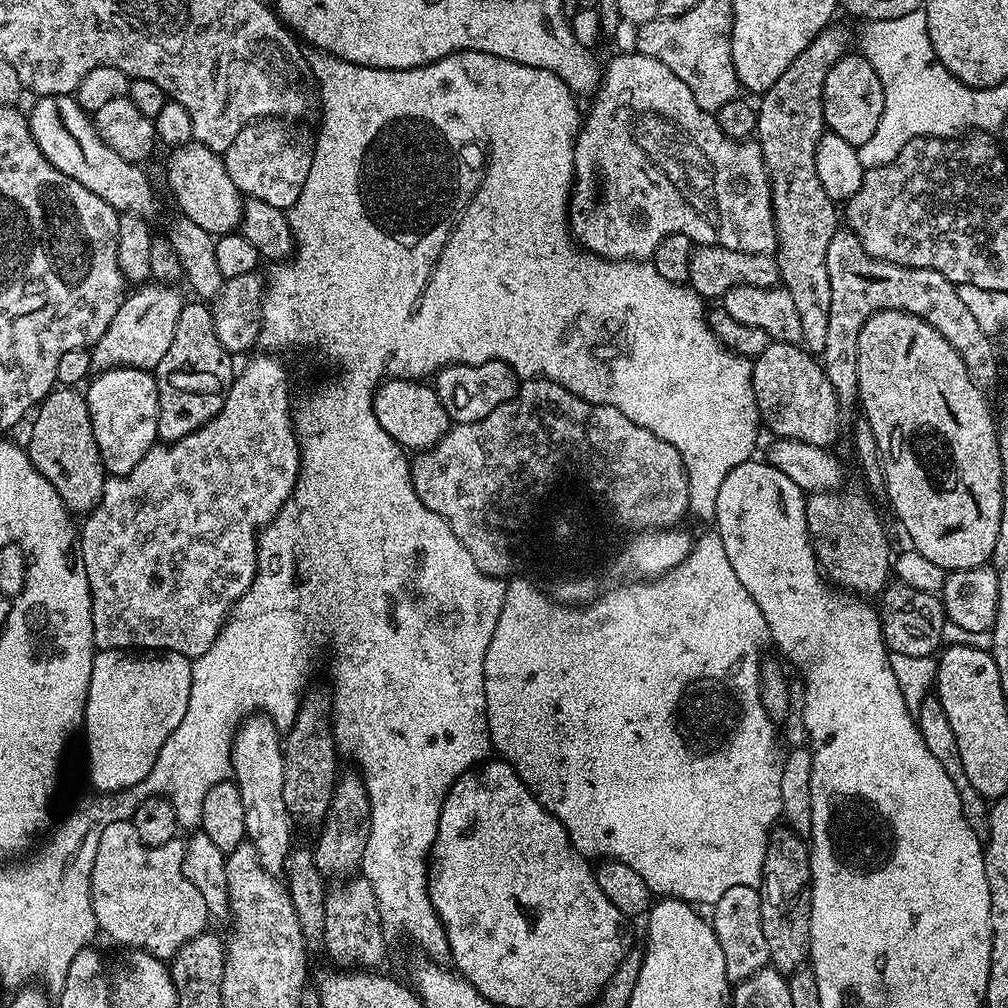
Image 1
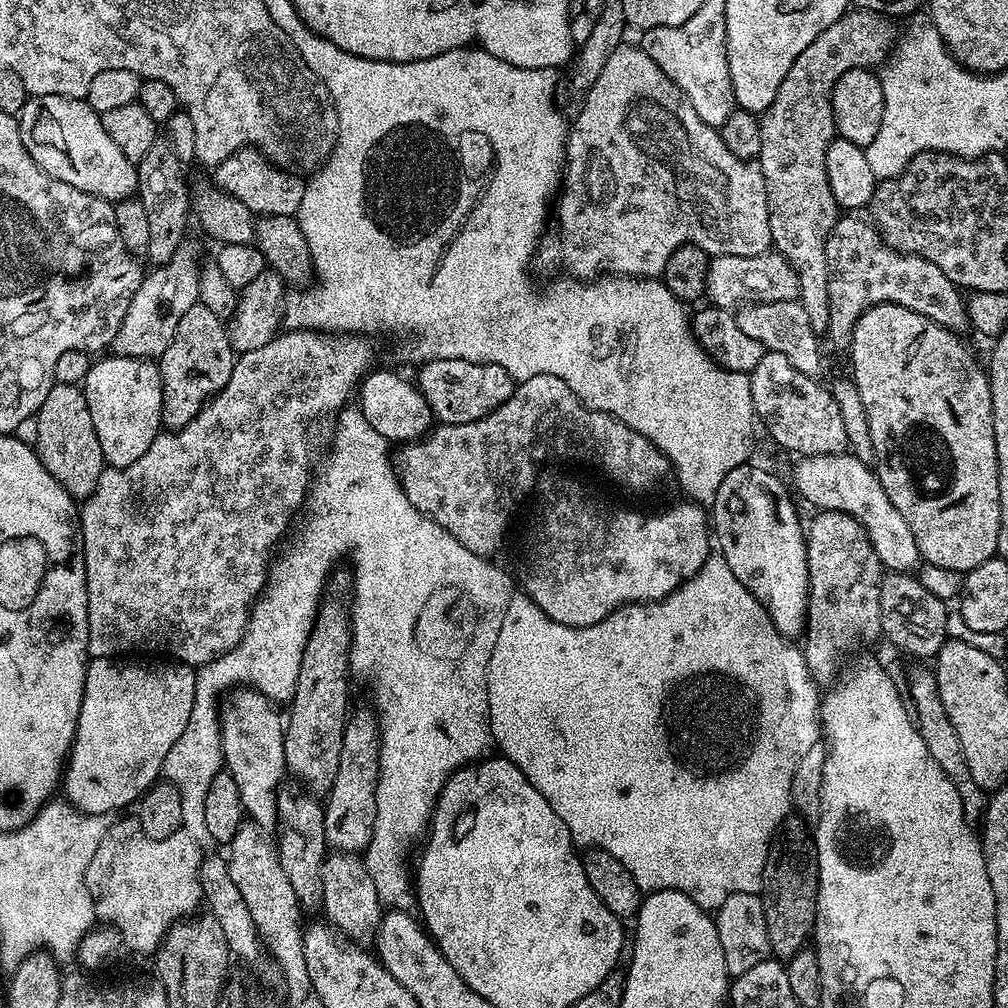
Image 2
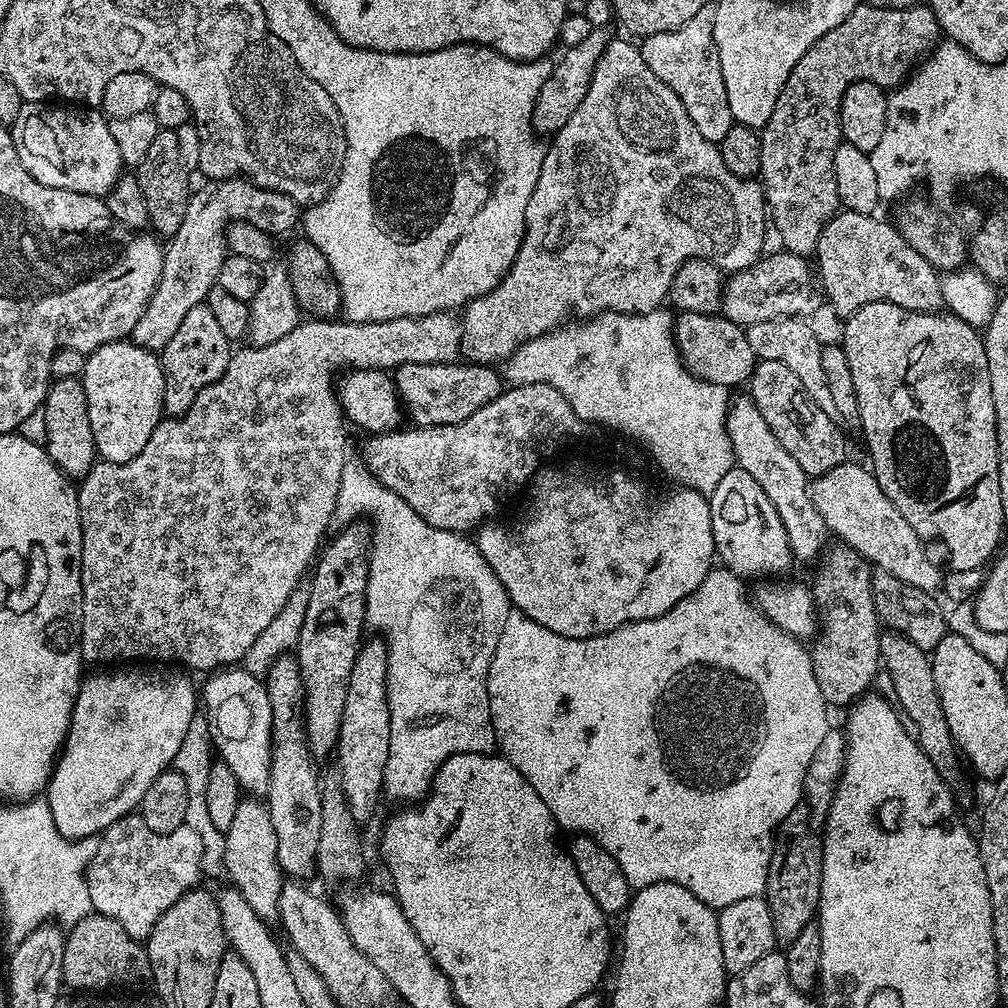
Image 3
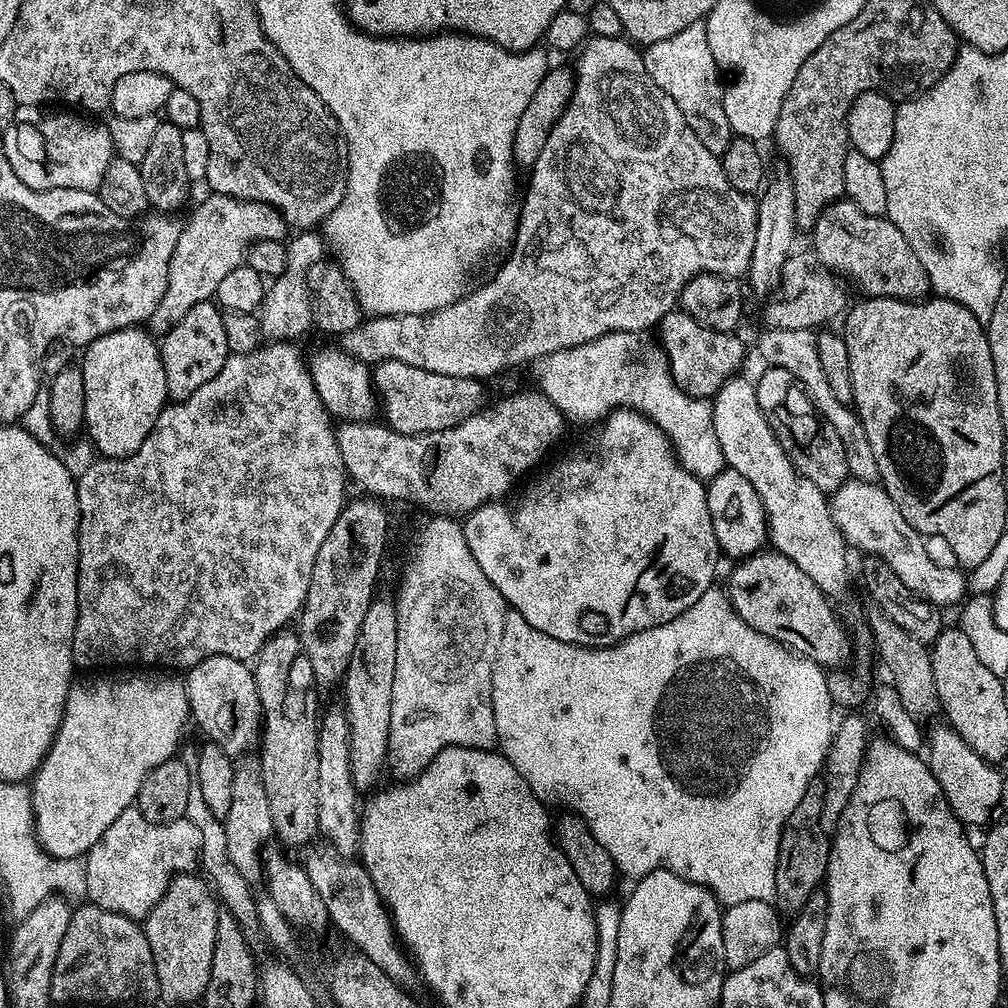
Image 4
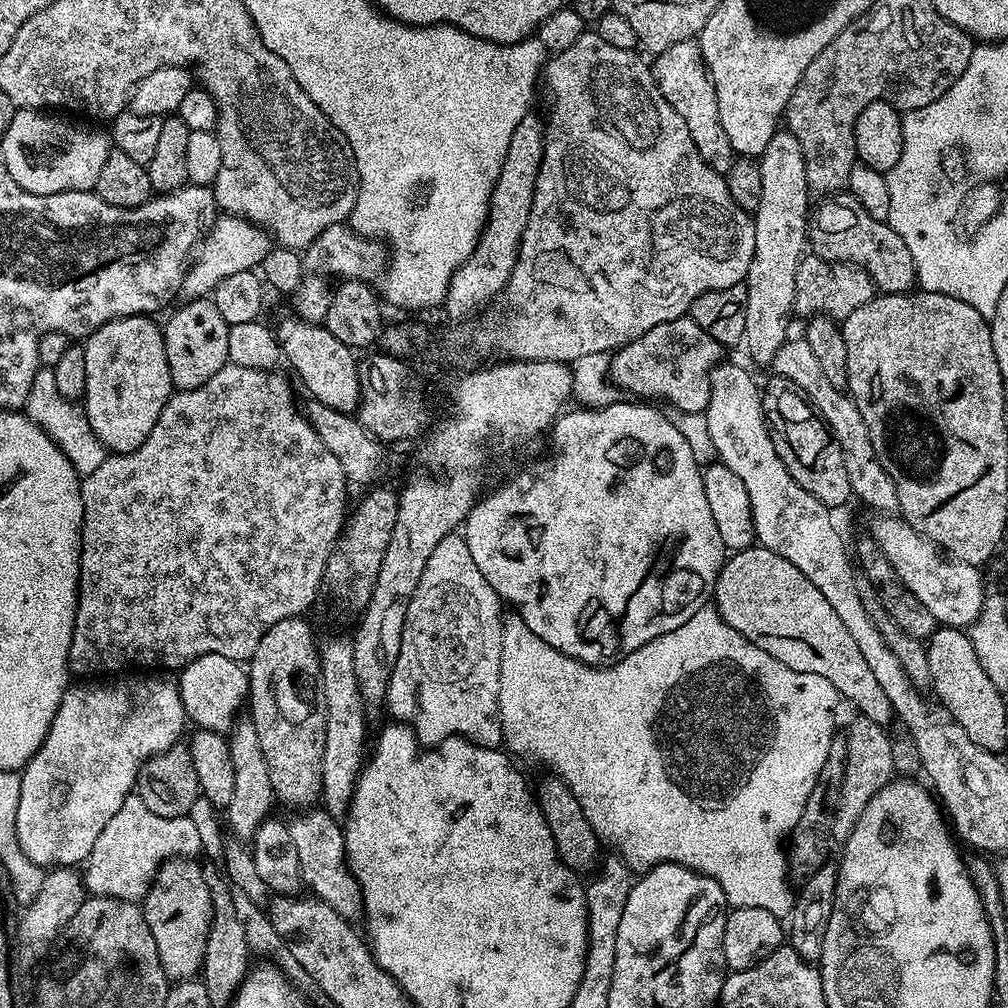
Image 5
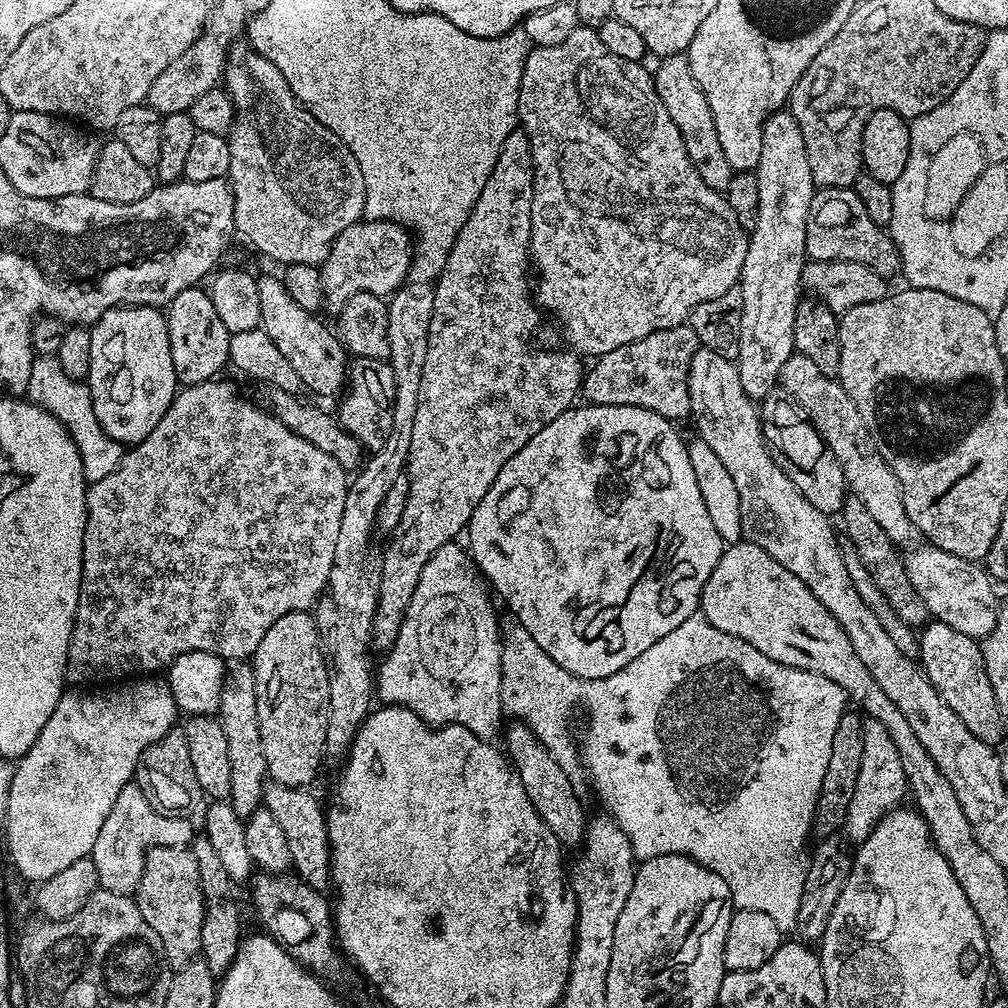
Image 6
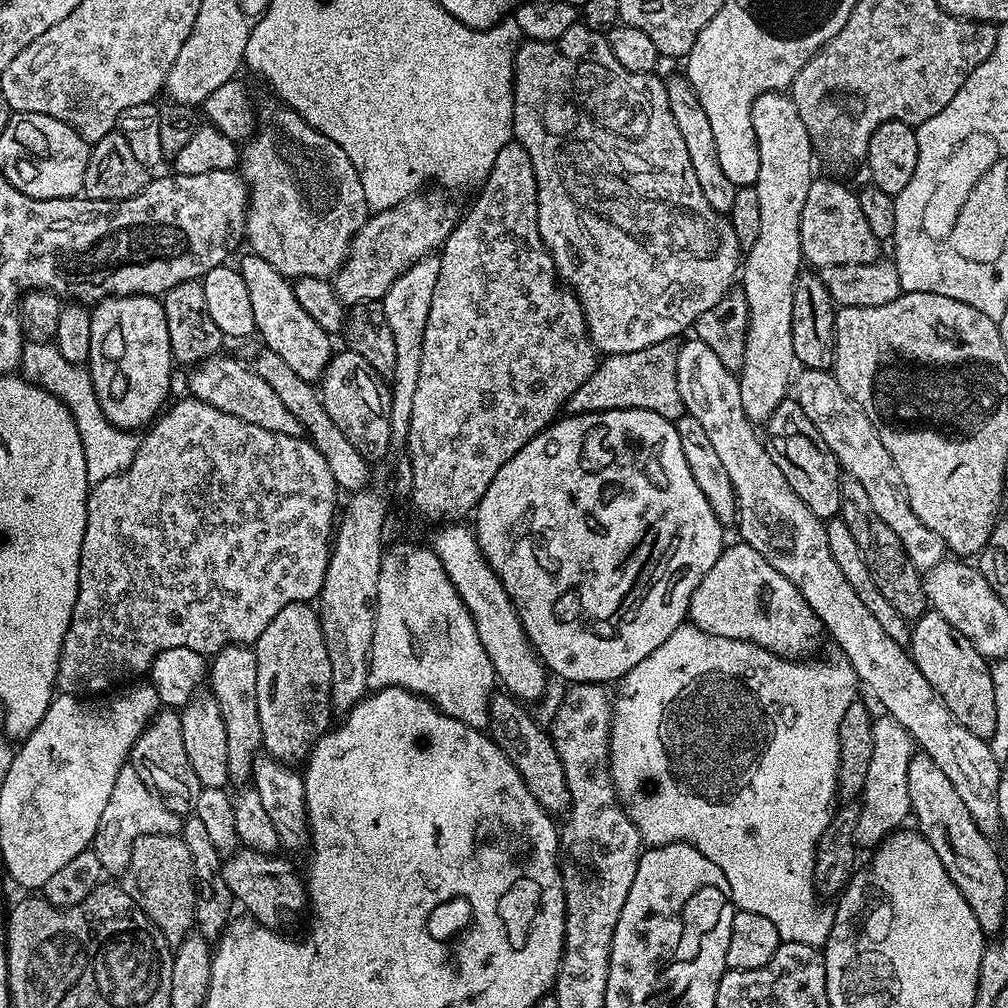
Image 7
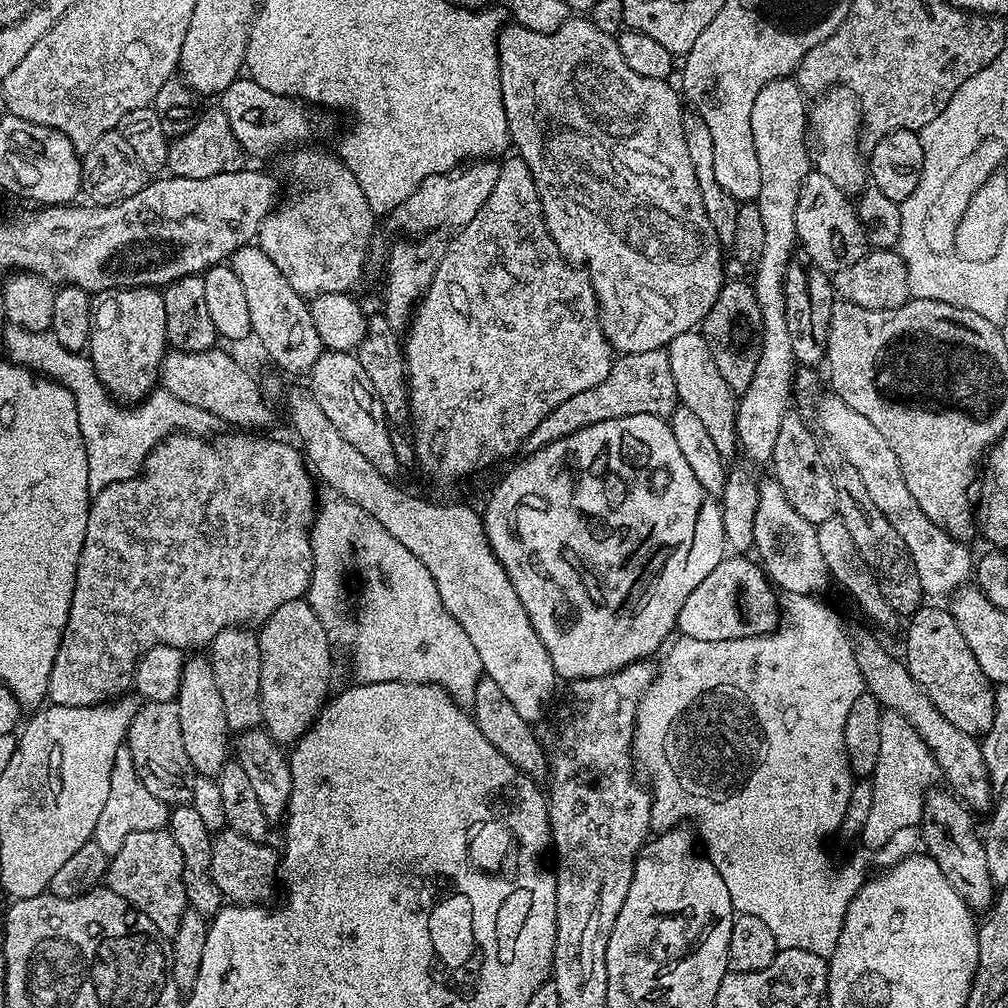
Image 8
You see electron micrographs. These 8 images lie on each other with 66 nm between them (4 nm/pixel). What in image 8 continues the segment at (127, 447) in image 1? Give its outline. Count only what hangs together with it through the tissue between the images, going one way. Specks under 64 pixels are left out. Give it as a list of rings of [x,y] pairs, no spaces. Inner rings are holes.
[[[118,288],[99,293],[92,309],[92,333],[86,352],[96,377],[113,400],[132,406],[157,387],[160,363],[168,347],[163,291],[154,288]]]

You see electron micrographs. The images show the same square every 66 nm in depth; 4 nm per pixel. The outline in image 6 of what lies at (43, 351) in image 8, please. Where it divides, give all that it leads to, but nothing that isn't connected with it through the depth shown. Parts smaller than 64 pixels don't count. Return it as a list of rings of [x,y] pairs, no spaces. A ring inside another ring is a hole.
[[[37,355],[33,359],[26,396],[38,407],[48,409],[50,414],[54,414],[54,418],[58,418],[58,422],[62,422],[62,426],[66,426],[74,446],[80,451],[84,478],[89,484],[106,478],[106,474],[110,474],[110,470],[114,470],[118,466],[122,455],[122,445],[114,438],[110,438],[110,434],[106,434],[106,430],[102,430],[98,418],[94,418],[87,383],[84,380],[70,378],[70,374],[66,374],[66,370],[62,370],[56,355]]]

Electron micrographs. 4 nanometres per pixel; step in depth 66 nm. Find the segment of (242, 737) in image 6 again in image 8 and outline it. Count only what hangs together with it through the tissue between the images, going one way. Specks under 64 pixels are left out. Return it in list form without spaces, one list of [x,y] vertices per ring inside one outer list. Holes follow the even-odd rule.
[[[244,626],[222,630],[222,634],[215,636],[211,642],[210,659],[214,670],[214,682],[218,682],[218,690],[222,694],[222,706],[226,709],[229,729],[239,734],[248,731],[249,728],[261,727],[262,658],[257,633]]]

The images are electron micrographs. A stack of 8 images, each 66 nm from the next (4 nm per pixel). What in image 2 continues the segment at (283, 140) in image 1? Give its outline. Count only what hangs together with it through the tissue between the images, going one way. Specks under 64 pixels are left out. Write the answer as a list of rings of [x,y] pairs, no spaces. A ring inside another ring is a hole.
[[[251,146],[240,148],[234,154],[230,154],[226,162],[215,165],[214,172],[216,172],[215,187],[222,192],[229,192],[257,217],[295,217],[297,210],[304,204],[305,181],[299,175],[273,164],[271,160],[262,158],[259,151]]]

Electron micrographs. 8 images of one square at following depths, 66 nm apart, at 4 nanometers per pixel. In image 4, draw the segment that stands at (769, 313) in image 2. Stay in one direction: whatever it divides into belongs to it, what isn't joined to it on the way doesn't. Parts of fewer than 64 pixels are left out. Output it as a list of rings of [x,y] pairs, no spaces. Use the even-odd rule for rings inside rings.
[[[769,327],[768,332],[760,336],[760,356],[765,365],[790,370],[794,378],[804,387],[804,393],[812,399],[812,405],[820,413],[820,419],[825,424],[834,426],[834,434],[842,441],[842,450],[846,450],[846,466],[848,475],[853,480],[862,482],[879,481],[878,462],[874,462],[874,449],[870,446],[870,438],[866,438],[866,430],[860,417],[849,405],[838,402],[828,383],[822,362],[818,362],[817,333],[810,328],[802,330],[786,330],[785,328]]]

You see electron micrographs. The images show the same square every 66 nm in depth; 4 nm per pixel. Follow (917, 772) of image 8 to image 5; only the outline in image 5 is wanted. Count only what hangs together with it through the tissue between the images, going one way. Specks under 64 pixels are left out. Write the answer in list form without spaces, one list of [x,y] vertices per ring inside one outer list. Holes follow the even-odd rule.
[[[863,714],[853,715],[852,725],[846,731],[846,774],[840,791],[840,801],[834,809],[834,820],[844,830],[850,830],[856,819],[872,802],[872,795],[882,790],[893,779],[896,768],[896,756],[892,753],[892,740],[887,736],[885,725],[866,718]],[[840,823],[840,824],[839,824]]]

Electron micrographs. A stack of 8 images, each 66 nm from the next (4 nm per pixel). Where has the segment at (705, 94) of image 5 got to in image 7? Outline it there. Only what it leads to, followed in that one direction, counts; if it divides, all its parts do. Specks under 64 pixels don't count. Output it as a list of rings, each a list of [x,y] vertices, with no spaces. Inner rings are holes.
[[[684,74],[667,77],[666,87],[670,114],[674,114],[674,122],[682,134],[682,139],[686,141],[686,154],[690,154],[690,166],[694,166],[694,175],[698,178],[698,186],[702,186],[702,194],[706,194],[706,200],[710,202],[710,206],[714,206],[714,210],[731,213],[737,187],[730,182],[730,178],[726,178],[726,174],[722,174],[722,162],[718,160],[718,145],[714,142],[710,118],[706,118],[706,110],[702,108],[698,94]]]

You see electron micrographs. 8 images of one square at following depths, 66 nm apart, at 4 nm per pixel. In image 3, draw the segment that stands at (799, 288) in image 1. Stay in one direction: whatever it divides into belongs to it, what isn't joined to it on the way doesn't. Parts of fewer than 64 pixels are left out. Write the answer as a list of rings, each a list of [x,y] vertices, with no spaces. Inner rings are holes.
[[[862,2],[853,10],[850,18],[846,18],[846,22],[834,26],[834,30],[827,32],[817,44],[806,50],[806,54],[802,54],[790,78],[786,78],[782,94],[778,94],[774,114],[770,114],[760,132],[762,166],[759,179],[771,223],[772,220],[776,223],[776,232],[784,243],[781,245],[787,251],[805,258],[811,257],[822,230],[841,211],[838,182],[834,182],[834,152],[842,142],[840,107],[848,86],[859,80],[869,80],[881,86],[899,85],[902,78],[913,71],[917,63],[916,55],[935,48],[941,36],[940,23],[927,3],[916,2],[911,8],[879,8],[871,2]]]

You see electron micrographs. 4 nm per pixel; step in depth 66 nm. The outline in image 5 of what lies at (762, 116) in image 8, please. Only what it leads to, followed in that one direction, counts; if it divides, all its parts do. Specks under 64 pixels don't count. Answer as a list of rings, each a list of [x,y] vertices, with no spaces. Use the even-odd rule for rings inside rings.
[[[777,130],[774,134],[774,138],[770,138],[770,142],[766,146],[764,153],[758,158],[758,163],[760,166],[760,173],[762,174],[762,202],[758,202],[758,210],[754,213],[754,219],[756,221],[756,225],[754,226],[754,258],[750,262],[750,270],[746,277],[748,286],[748,289],[746,290],[746,326],[744,327],[742,344],[743,347],[748,347],[748,352],[752,355],[754,363],[768,366],[771,365],[774,354],[778,354],[778,350],[790,336],[790,332],[788,332],[788,315],[790,317],[793,315],[794,305],[796,303],[796,275],[798,274],[798,266],[806,255],[806,245],[809,243],[808,226],[810,223],[810,204],[808,208],[808,199],[810,199],[810,193],[808,190],[806,162],[804,161],[804,155],[802,154],[802,146],[798,144],[798,138],[796,138],[792,132],[787,130]]]

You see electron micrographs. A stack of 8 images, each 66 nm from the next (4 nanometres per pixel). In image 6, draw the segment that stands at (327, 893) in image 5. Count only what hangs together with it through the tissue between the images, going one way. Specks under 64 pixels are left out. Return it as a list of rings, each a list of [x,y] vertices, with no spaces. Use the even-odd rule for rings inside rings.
[[[275,782],[265,783],[263,807],[268,808],[270,814],[274,814],[278,827],[286,834],[286,843],[290,845],[290,858],[295,875],[311,888],[324,890],[330,884],[328,822],[322,804],[319,804],[308,791],[307,787],[291,788]]]

